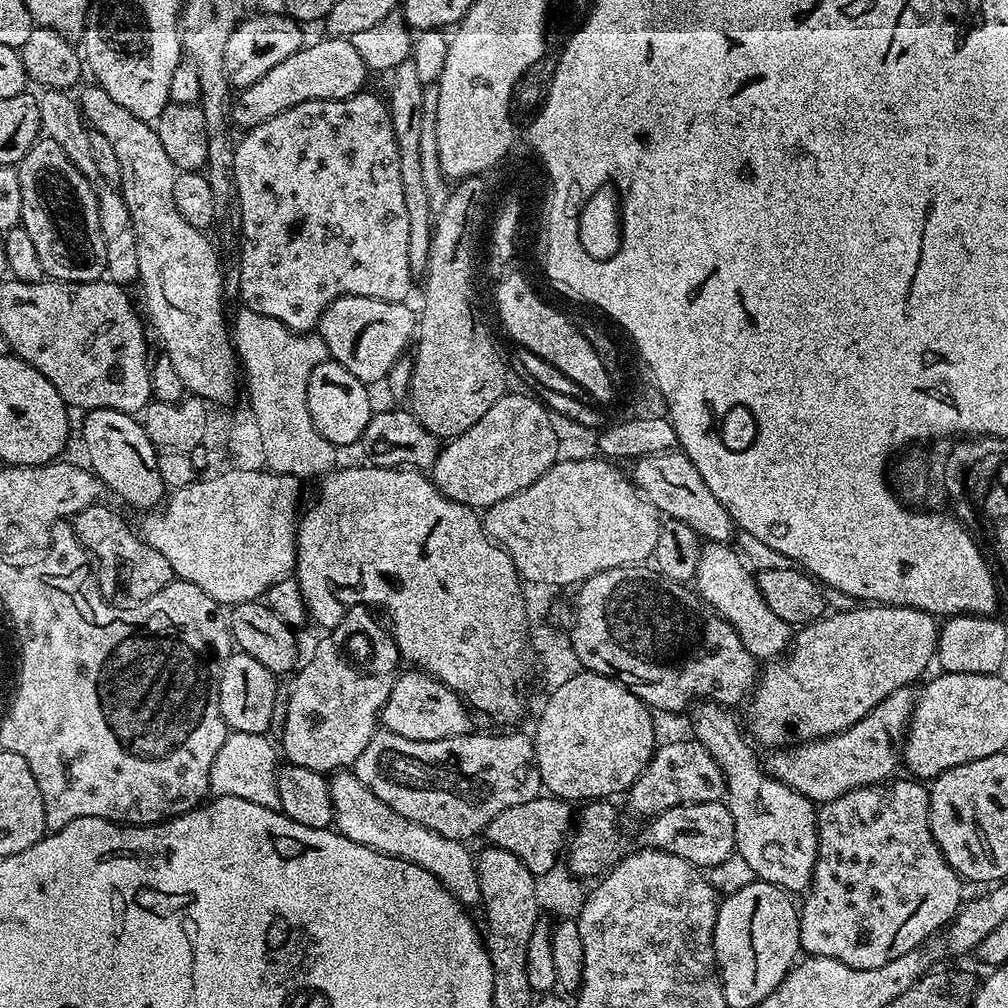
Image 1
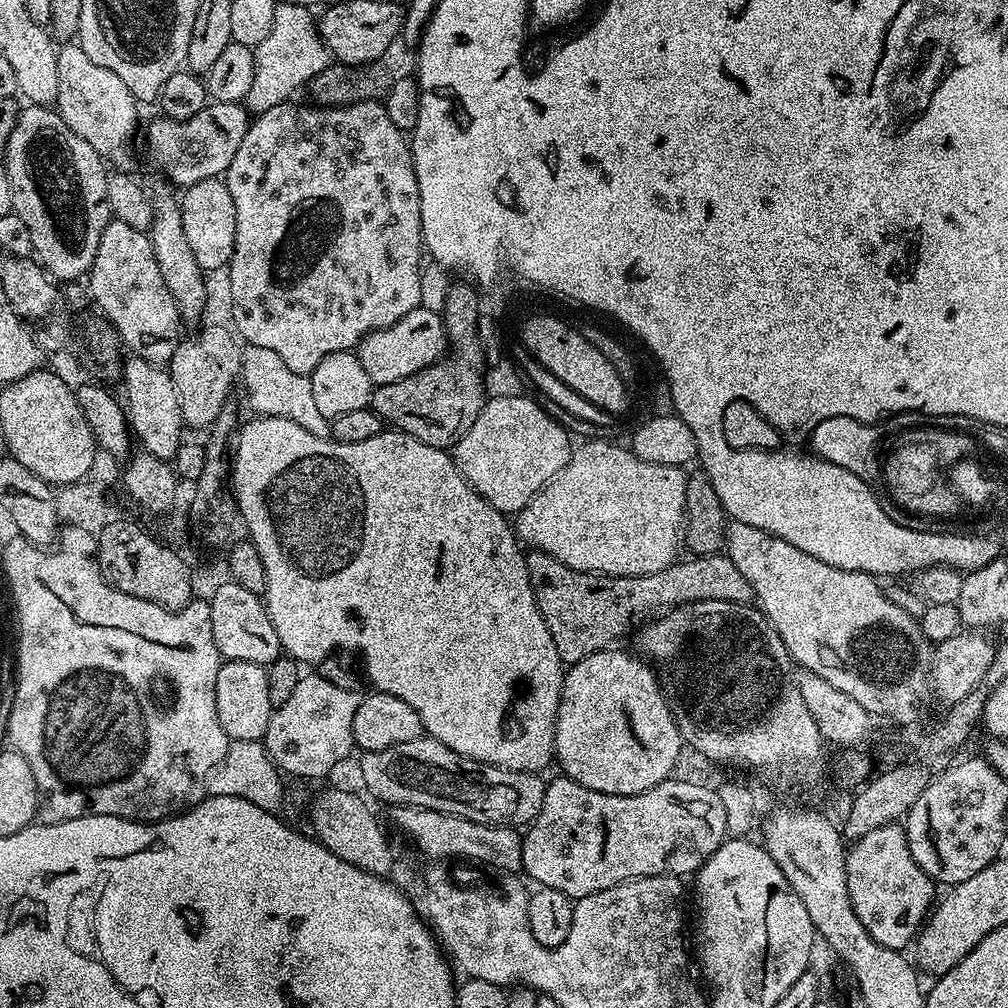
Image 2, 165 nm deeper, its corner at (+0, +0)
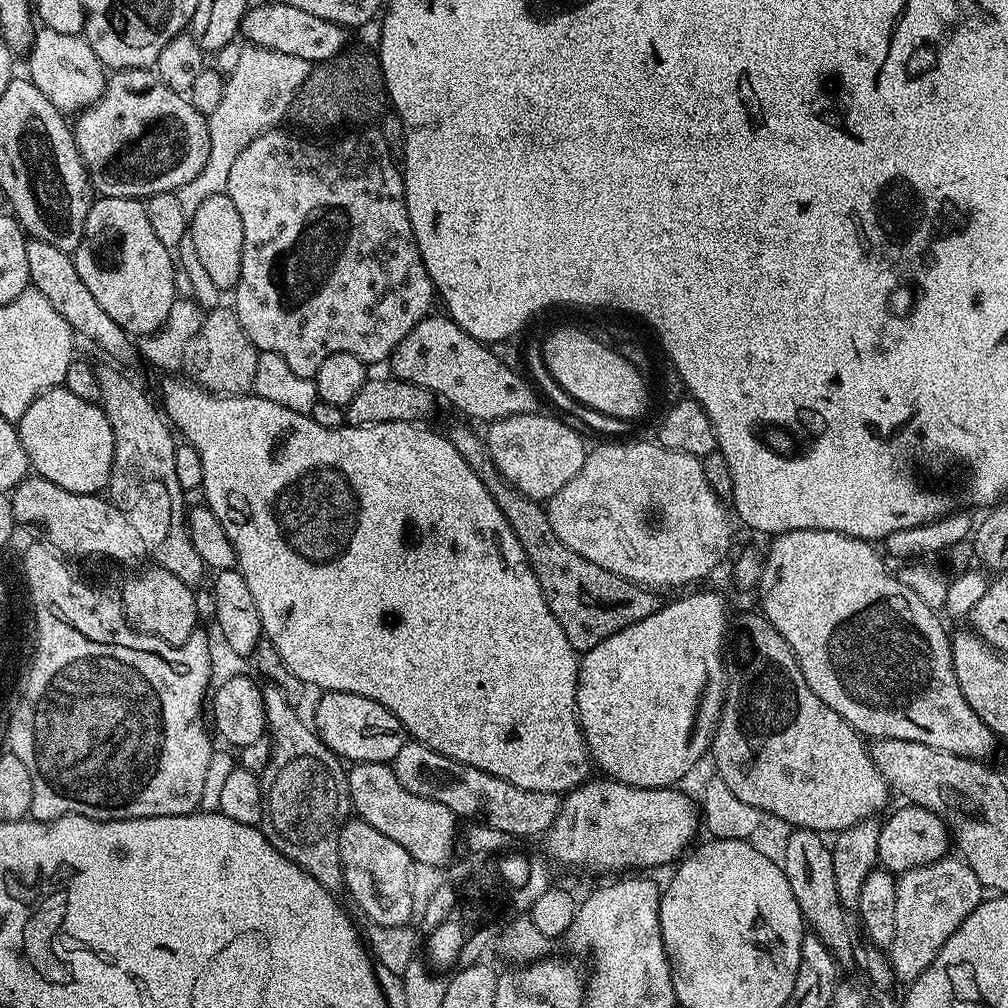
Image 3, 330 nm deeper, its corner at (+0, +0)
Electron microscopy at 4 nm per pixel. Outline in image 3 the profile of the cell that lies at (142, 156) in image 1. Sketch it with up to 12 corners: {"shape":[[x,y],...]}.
{"shape":[[41,27],[26,59],[59,112],[104,93],[106,69],[83,35]]}

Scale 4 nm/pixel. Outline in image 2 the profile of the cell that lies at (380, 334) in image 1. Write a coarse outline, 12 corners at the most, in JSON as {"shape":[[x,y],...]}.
{"shape":[[419,307],[365,336],[355,353],[373,385],[437,363],[441,313]]}

